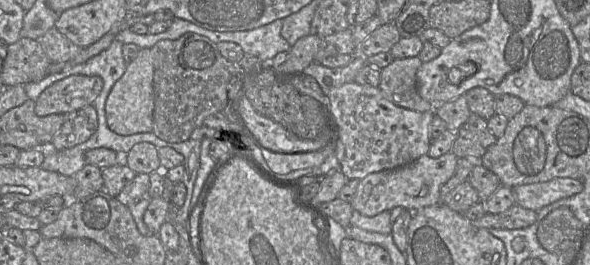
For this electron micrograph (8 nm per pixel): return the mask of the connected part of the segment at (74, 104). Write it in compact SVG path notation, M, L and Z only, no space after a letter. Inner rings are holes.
M70 75L48 86L35 101L35 114L69 114L93 105L103 88L99 76Z

